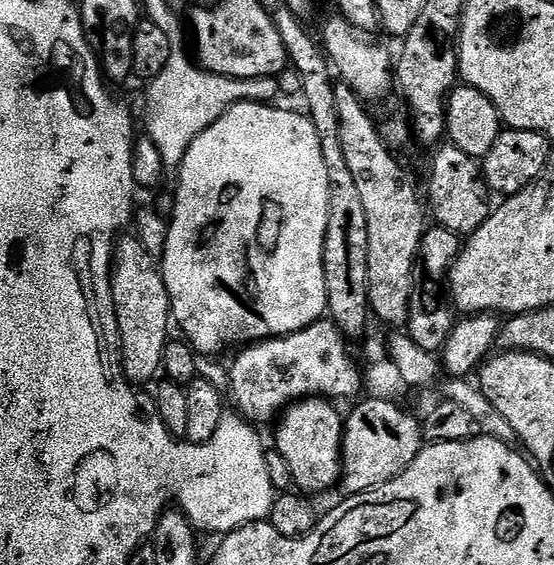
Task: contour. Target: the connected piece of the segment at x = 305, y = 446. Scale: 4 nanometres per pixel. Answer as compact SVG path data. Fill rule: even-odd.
M310 397L305 401L295 401L281 412L277 420L278 443L276 450L288 461L288 469L294 474L294 487L310 497L318 497L321 491L330 491L339 486L342 478L342 433L344 430L343 412L338 412L333 402L322 397Z

